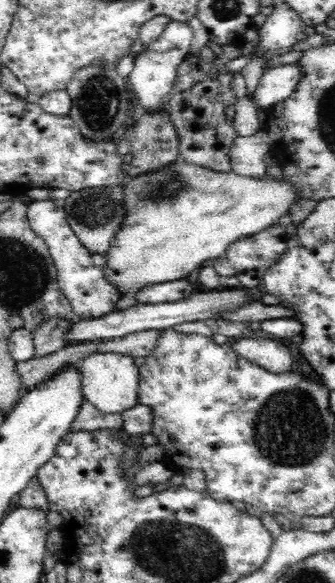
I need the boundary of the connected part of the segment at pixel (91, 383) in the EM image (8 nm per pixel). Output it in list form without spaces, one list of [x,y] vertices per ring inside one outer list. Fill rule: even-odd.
[[[97,352],[80,361],[82,394],[102,413],[122,413],[138,403],[139,368],[130,355]]]

